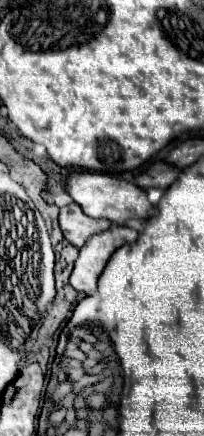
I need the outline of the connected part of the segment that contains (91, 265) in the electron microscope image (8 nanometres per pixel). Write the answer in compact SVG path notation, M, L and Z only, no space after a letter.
M112 227L108 231L98 233L96 237L88 239L80 249L76 259L74 271L70 275L70 285L86 295L98 291L98 277L102 275L106 263L114 255L118 247L128 243L128 231L124 227Z

